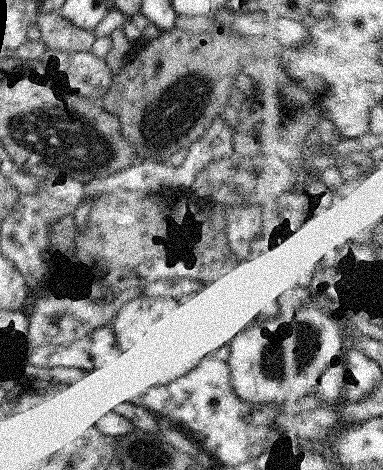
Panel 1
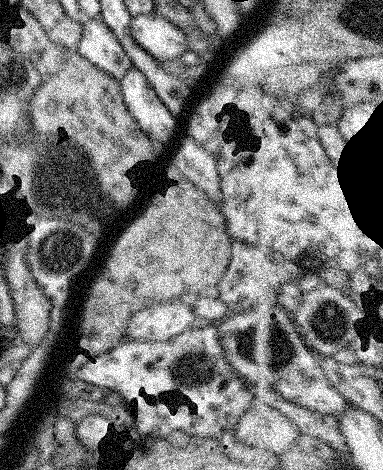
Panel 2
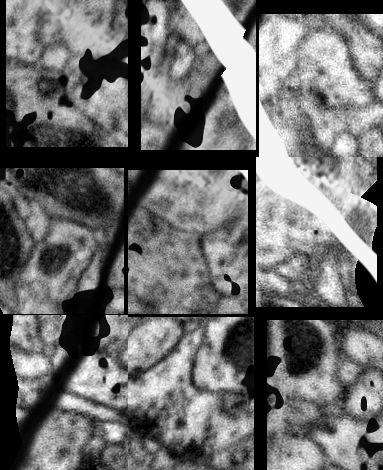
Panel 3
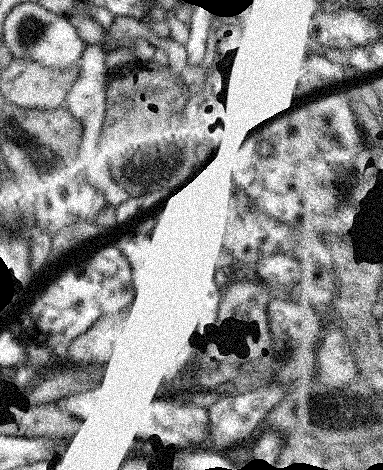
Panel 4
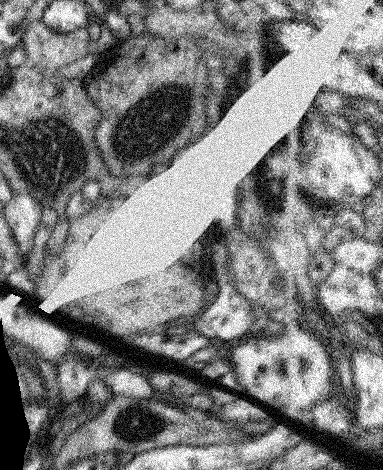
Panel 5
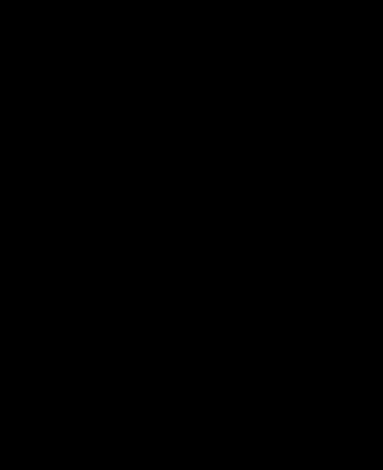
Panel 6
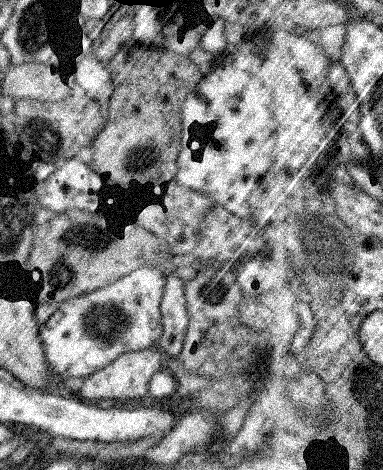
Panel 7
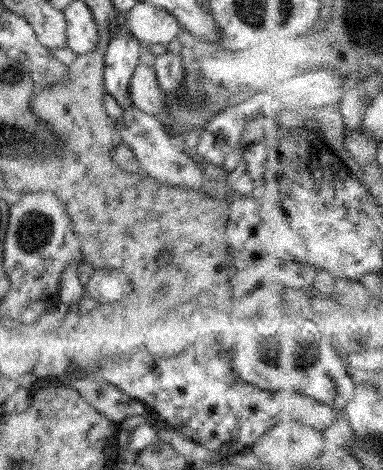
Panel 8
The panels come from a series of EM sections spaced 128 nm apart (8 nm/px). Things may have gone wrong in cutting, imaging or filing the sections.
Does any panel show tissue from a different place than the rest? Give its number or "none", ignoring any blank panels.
none

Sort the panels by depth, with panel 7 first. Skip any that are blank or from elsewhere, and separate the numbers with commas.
7, 4, 5, 1, 3, 8, 2

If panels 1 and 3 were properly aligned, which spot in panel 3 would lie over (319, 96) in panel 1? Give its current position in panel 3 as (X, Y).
(317, 93)

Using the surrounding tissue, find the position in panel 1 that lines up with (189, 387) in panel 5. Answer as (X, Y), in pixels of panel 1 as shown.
(182, 410)

